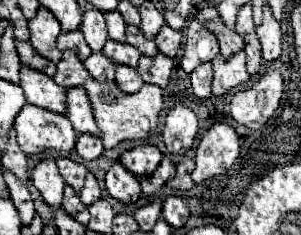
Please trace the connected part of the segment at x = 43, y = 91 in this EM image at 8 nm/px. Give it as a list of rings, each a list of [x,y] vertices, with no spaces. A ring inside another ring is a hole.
[[[22,65],[20,69],[20,85],[26,93],[28,103],[42,107],[42,109],[50,109],[56,113],[64,113],[64,87],[56,85],[52,77]]]

